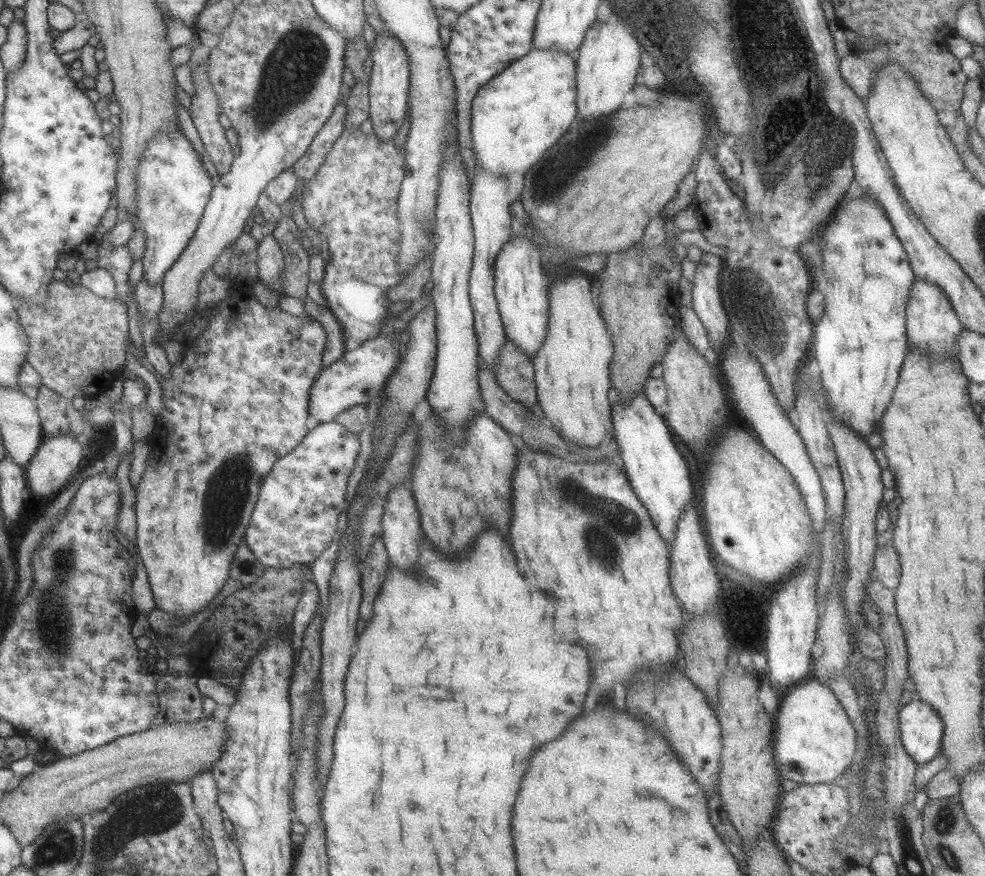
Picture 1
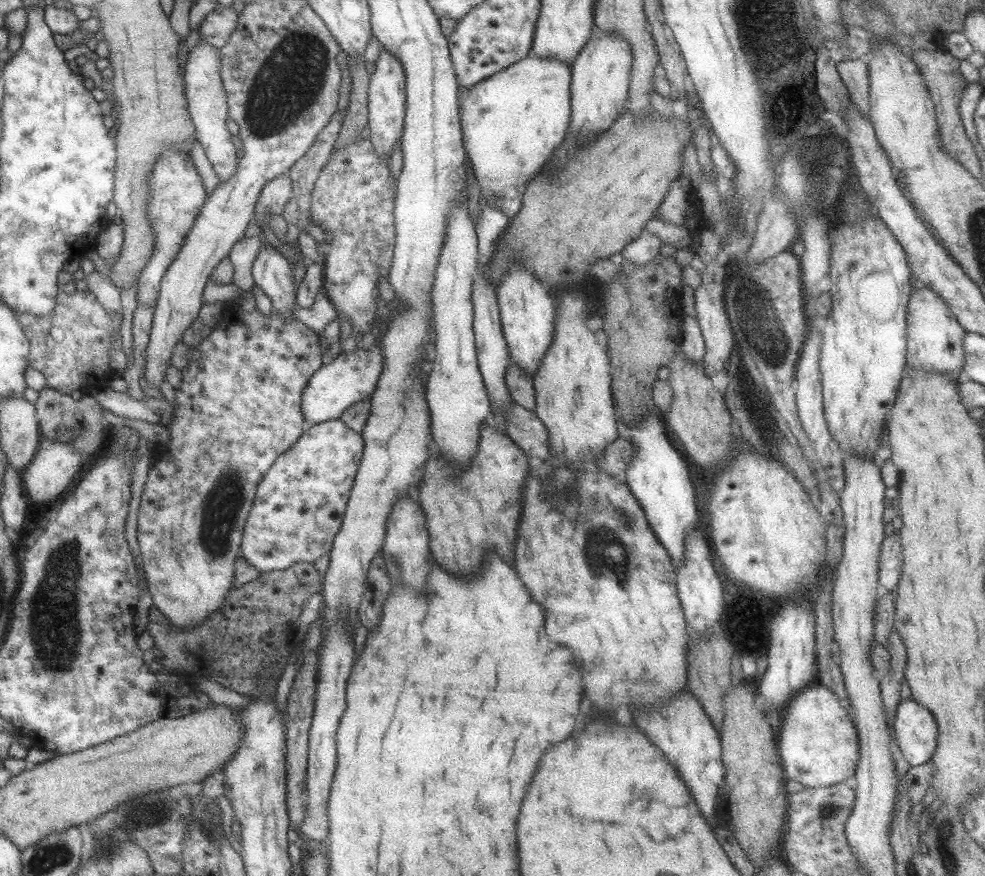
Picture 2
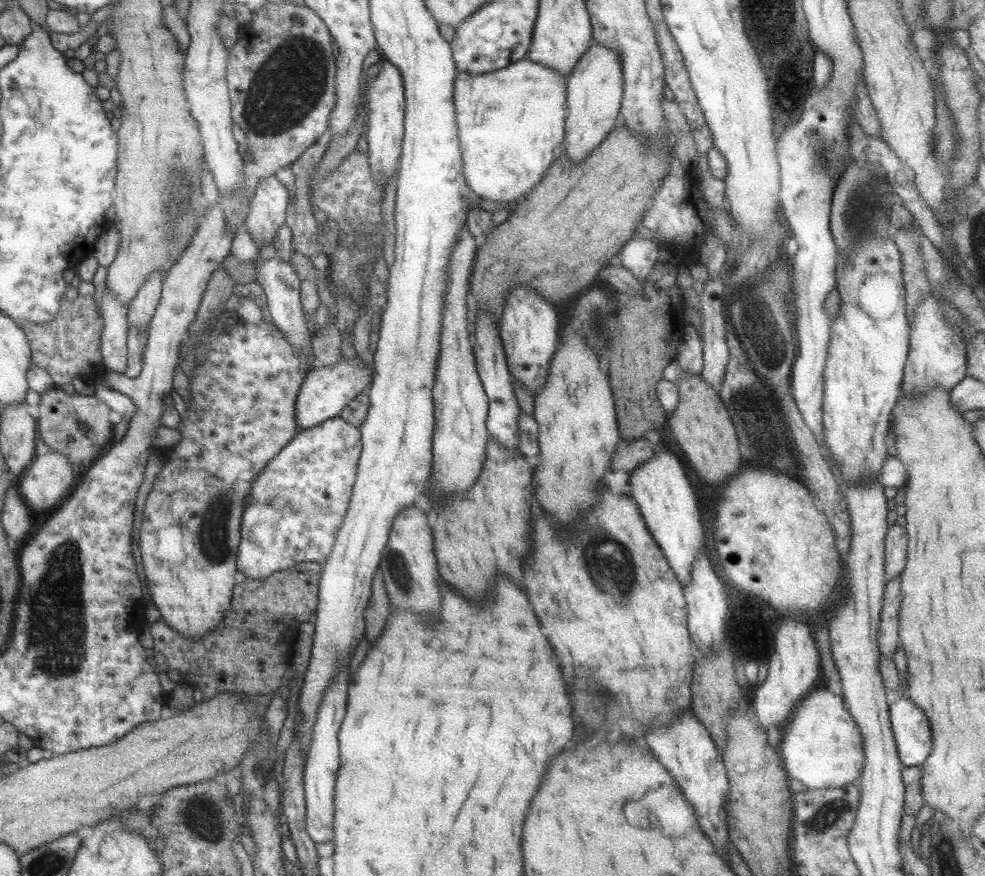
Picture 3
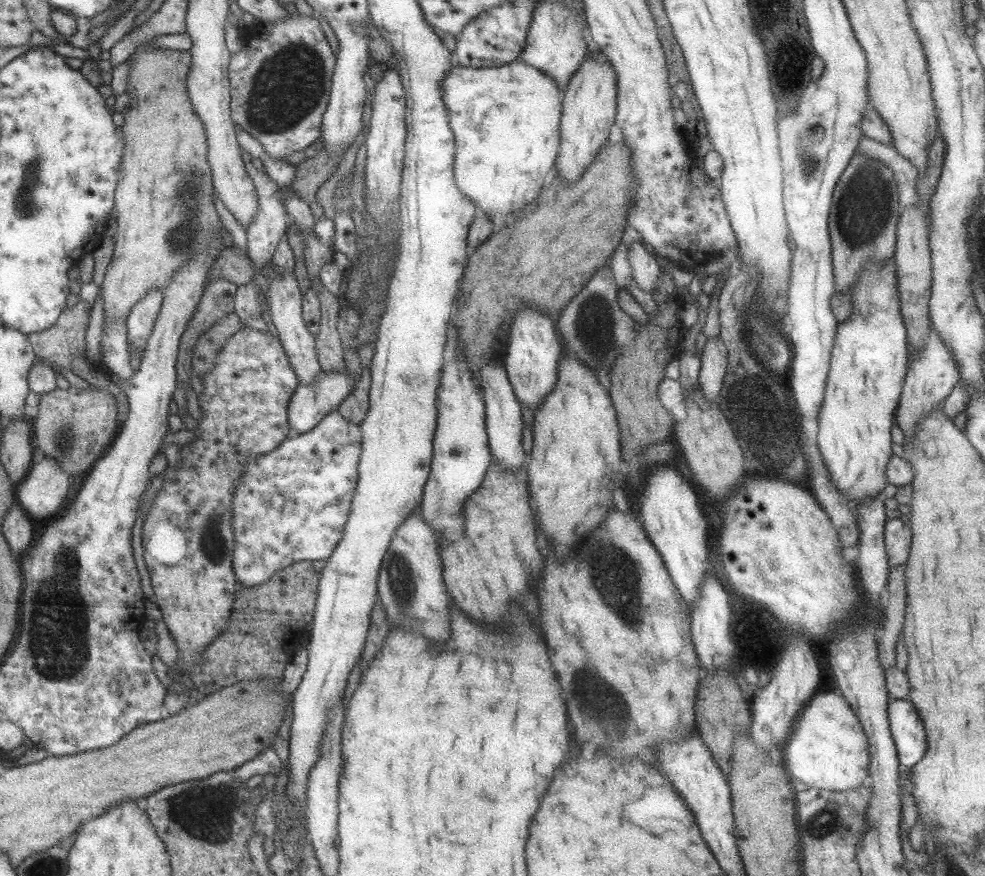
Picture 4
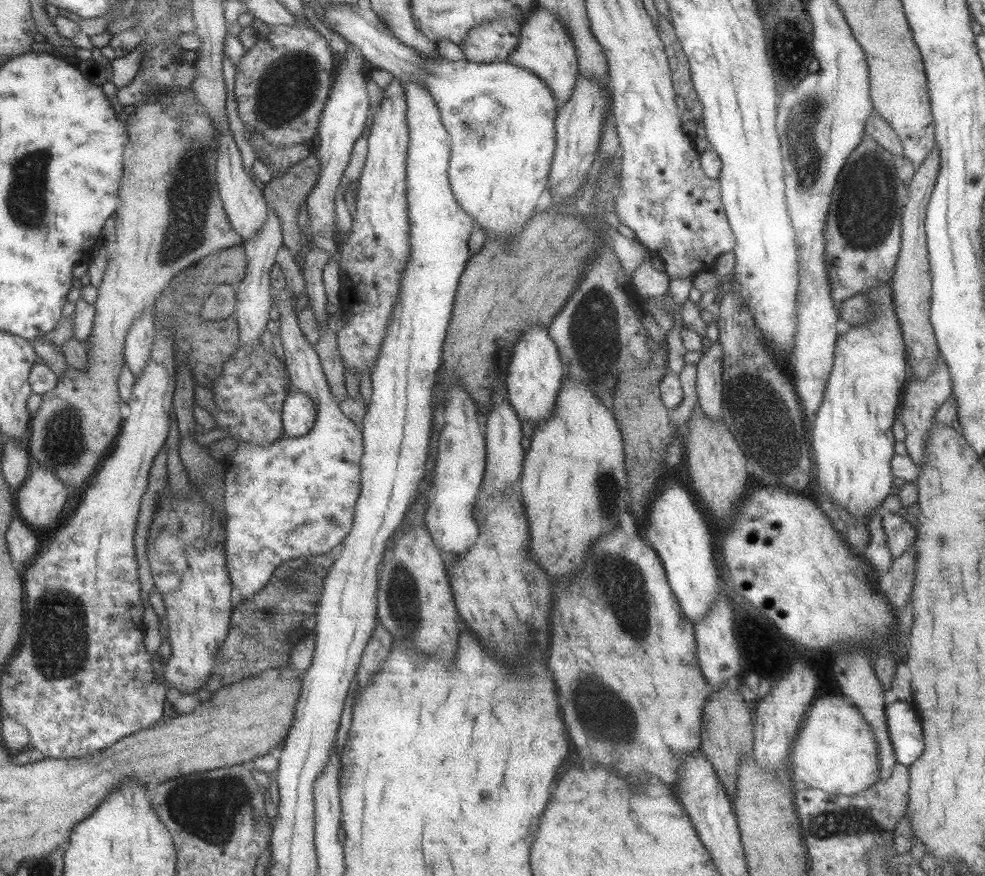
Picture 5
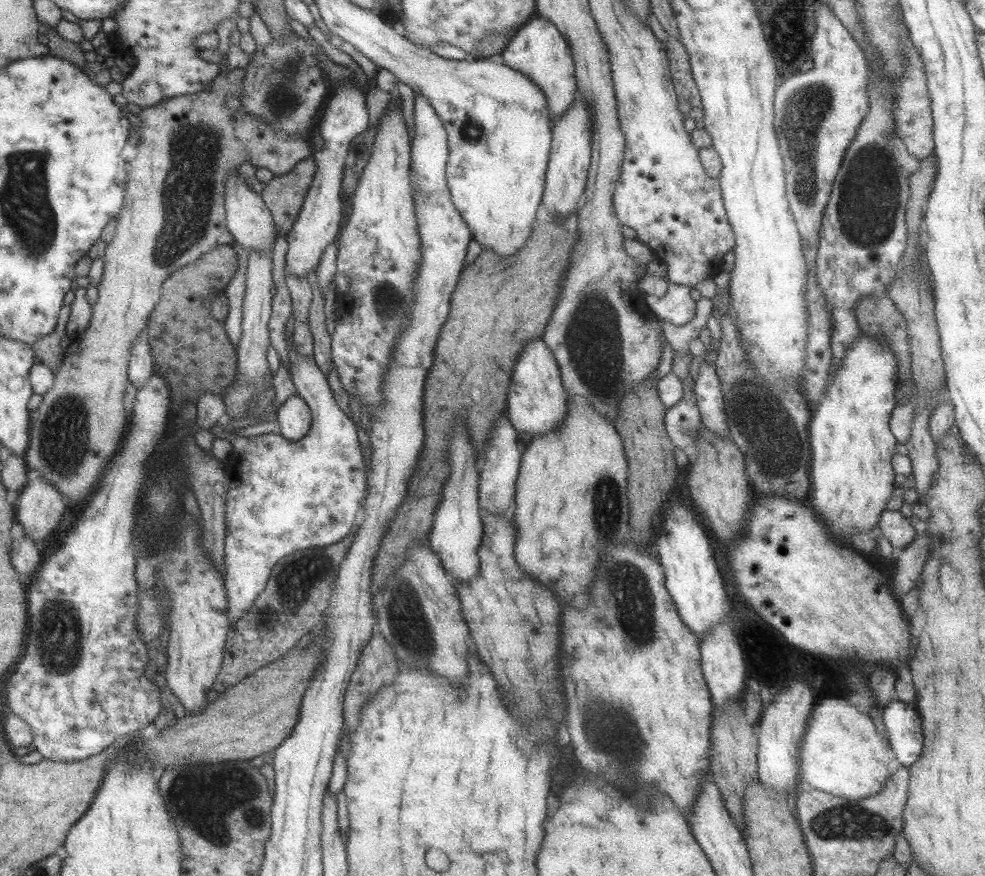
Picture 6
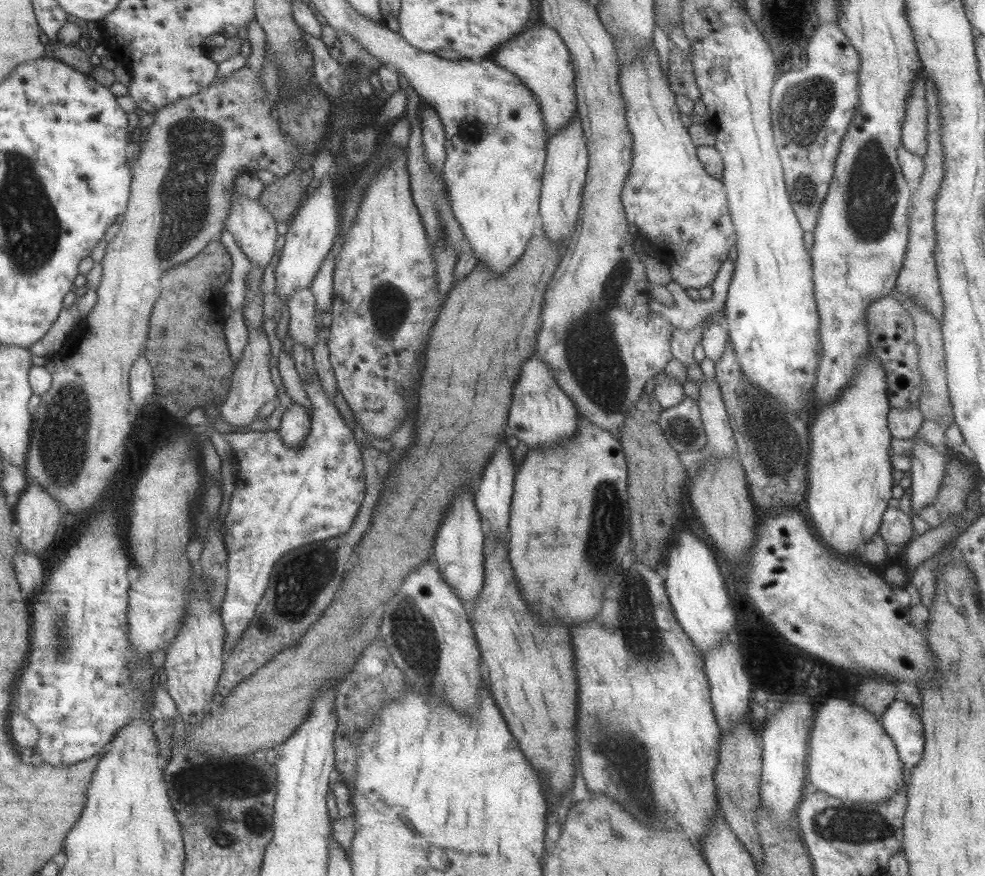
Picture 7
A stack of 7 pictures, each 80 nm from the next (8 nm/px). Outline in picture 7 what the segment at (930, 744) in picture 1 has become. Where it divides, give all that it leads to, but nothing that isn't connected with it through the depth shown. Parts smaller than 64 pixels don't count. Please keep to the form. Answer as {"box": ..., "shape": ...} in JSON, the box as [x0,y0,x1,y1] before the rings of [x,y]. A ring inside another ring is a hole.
{"box":[879,699,924,775],"shape":[[[894,699],[879,721],[896,746],[904,774],[909,775],[924,751],[924,730],[918,708],[907,701]]]}

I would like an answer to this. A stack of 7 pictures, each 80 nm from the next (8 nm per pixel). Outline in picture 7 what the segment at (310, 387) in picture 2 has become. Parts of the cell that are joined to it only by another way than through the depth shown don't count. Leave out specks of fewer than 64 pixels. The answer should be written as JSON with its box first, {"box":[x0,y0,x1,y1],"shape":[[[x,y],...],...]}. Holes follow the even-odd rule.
{"box":[276,402,310,448],"shape":[[[291,402],[289,410],[281,415],[279,428],[276,431],[279,434],[281,443],[289,448],[301,446],[310,432],[310,416],[305,413],[303,407]]]}

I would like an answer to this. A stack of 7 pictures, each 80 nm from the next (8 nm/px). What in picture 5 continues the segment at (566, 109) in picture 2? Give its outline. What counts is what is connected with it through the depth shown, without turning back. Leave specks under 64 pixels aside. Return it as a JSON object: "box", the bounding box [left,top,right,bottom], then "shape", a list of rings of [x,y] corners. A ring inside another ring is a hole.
{"box":[324,3,559,240],"shape":[[[345,3],[333,5],[324,12],[324,24],[356,46],[368,67],[390,72],[402,84],[414,80],[429,93],[449,135],[447,178],[453,199],[474,222],[473,227],[478,226],[487,232],[487,240],[512,240],[519,236],[522,226],[535,216],[535,204],[547,186],[545,182],[555,146],[554,120],[559,108],[547,85],[532,72],[506,61],[479,64],[464,60],[451,62],[443,57],[441,60],[419,58],[415,50],[405,46],[388,30],[371,8]]]}

